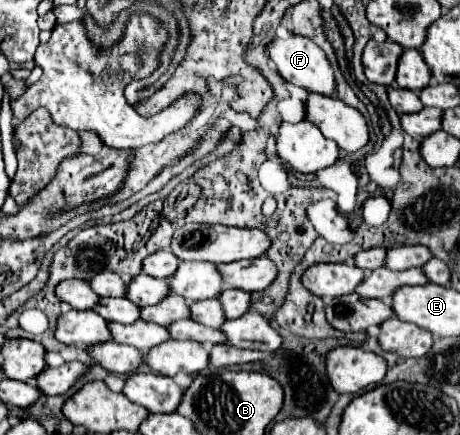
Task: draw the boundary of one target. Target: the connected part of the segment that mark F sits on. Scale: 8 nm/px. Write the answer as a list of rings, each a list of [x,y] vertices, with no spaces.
[[[292,36],[288,40],[276,38],[268,44],[268,56],[272,58],[272,62],[276,64],[280,76],[286,82],[290,82],[298,88],[304,88],[308,92],[322,94],[322,96],[334,96],[336,94],[336,80],[334,80],[332,64],[326,58],[324,50],[320,50],[312,40],[308,40],[304,36]]]

